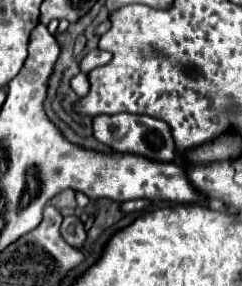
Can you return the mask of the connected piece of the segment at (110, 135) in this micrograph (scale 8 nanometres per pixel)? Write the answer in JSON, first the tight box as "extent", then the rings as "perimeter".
{"extent":[93,114,175,162],"perimeter":[[[115,114],[115,116],[95,116],[93,136],[117,152],[133,152],[157,162],[171,162],[175,156],[175,144],[171,128],[167,122],[145,114]]]}

